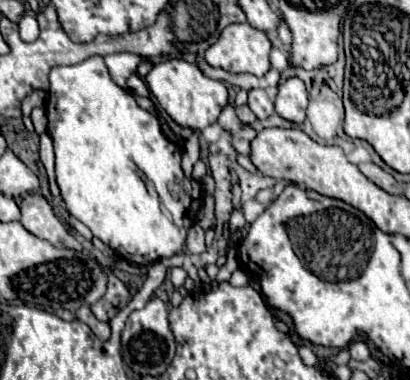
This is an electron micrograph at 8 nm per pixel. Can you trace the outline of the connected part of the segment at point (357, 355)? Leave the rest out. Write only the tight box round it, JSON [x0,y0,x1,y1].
[348,341,372,361]

